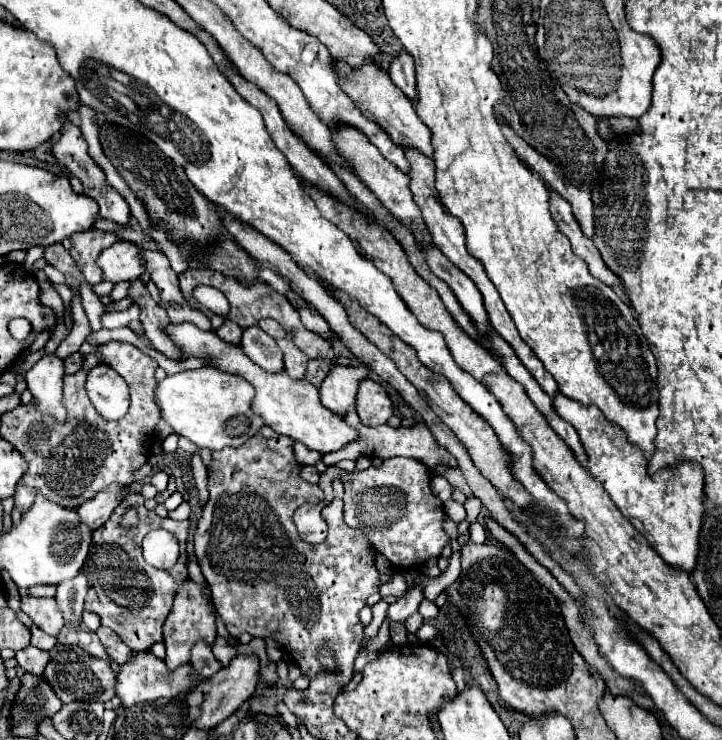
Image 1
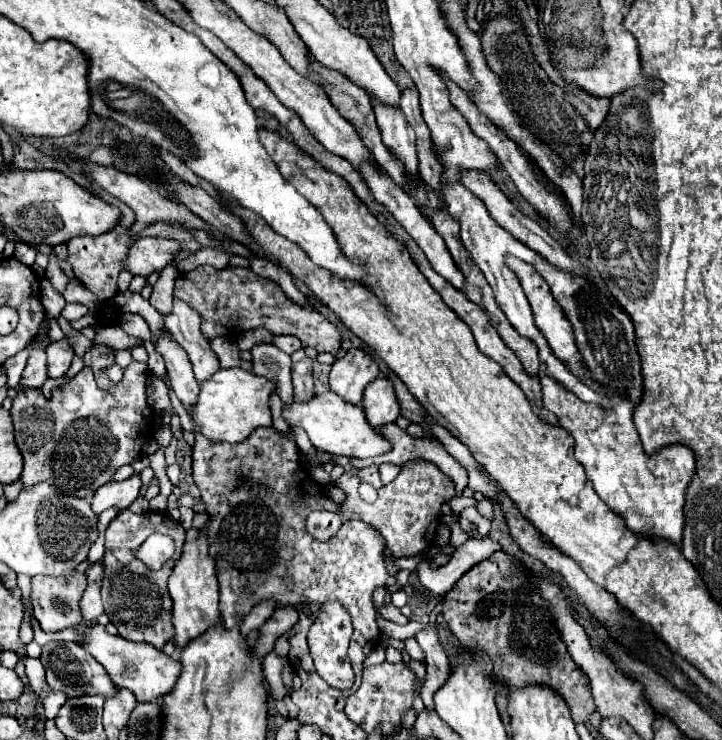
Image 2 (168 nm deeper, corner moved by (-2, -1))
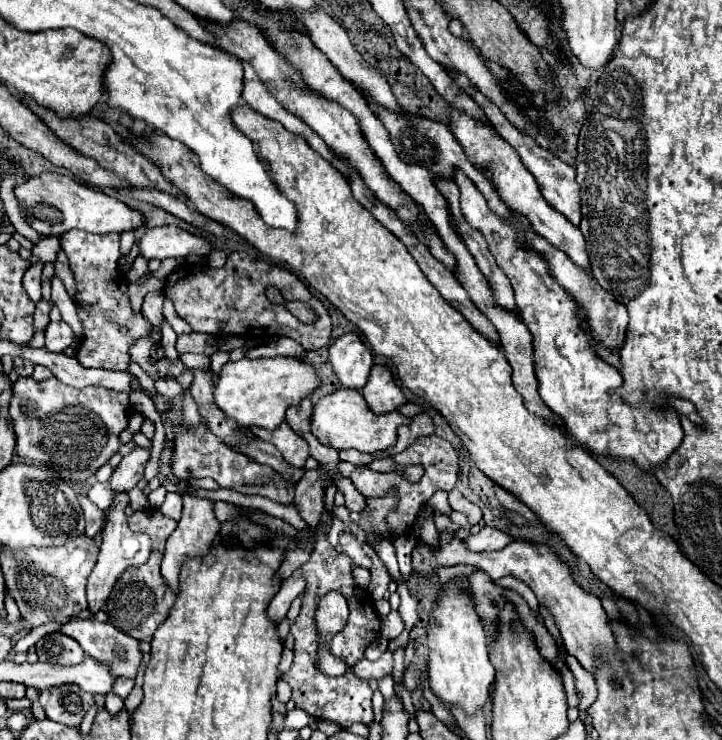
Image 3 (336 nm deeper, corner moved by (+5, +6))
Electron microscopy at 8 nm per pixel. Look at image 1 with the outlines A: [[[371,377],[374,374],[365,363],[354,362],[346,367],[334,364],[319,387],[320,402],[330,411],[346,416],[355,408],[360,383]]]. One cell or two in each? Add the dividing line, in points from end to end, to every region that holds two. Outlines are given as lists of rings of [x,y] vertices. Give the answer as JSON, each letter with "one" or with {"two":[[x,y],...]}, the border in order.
{"A":"one"}

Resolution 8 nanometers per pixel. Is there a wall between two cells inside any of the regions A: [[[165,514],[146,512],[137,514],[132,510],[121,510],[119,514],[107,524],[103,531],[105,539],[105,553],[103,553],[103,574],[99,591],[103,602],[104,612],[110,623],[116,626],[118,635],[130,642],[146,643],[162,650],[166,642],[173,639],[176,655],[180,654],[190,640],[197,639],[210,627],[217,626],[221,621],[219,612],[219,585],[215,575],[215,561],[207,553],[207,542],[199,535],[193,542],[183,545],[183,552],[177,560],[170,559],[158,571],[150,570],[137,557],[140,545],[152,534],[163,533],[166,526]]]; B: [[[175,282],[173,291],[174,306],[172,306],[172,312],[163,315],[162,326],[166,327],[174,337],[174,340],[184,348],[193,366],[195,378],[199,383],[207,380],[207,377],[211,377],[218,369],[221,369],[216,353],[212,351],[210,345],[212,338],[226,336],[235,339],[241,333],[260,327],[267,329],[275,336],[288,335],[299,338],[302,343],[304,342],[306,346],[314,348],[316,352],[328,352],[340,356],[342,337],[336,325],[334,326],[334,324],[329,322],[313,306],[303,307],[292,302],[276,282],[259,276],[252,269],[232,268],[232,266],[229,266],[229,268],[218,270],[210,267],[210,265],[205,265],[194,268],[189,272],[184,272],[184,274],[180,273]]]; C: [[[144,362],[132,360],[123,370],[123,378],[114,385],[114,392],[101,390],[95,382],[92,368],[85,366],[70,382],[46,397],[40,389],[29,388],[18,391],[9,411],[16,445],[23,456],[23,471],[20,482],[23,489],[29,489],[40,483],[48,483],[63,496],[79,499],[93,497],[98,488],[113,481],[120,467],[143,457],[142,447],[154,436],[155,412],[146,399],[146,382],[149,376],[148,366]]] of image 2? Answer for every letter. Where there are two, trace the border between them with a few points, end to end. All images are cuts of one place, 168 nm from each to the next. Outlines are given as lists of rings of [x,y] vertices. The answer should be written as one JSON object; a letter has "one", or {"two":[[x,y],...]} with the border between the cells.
{"A":{"two":[[176,560],[166,585],[172,601],[171,624],[173,626],[173,638]]},"B":{"two":[[174,297],[179,296],[199,314],[201,318],[200,329],[209,341]]},"C":"one"}

